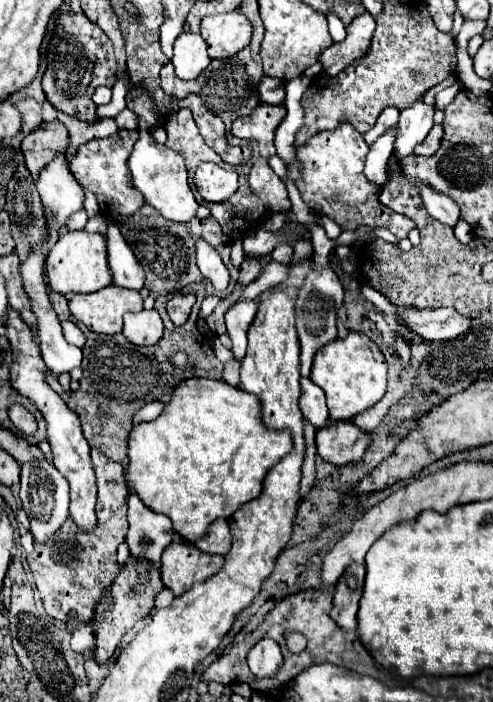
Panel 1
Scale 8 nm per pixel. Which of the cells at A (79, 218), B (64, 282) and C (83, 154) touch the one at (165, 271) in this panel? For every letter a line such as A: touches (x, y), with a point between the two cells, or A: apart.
A: apart
B: apart
C: touches (131, 213)

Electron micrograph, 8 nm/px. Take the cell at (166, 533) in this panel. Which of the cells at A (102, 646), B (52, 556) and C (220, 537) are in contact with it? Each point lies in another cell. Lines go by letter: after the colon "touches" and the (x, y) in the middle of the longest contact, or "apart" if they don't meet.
A: touches (143, 558)
B: touches (127, 515)
C: apart

